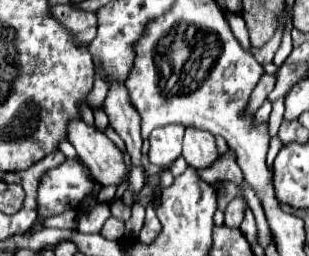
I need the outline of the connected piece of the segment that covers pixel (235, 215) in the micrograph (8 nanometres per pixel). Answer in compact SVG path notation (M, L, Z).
M240 198L230 201L225 210L225 225L239 228L239 224L245 218L246 202Z

